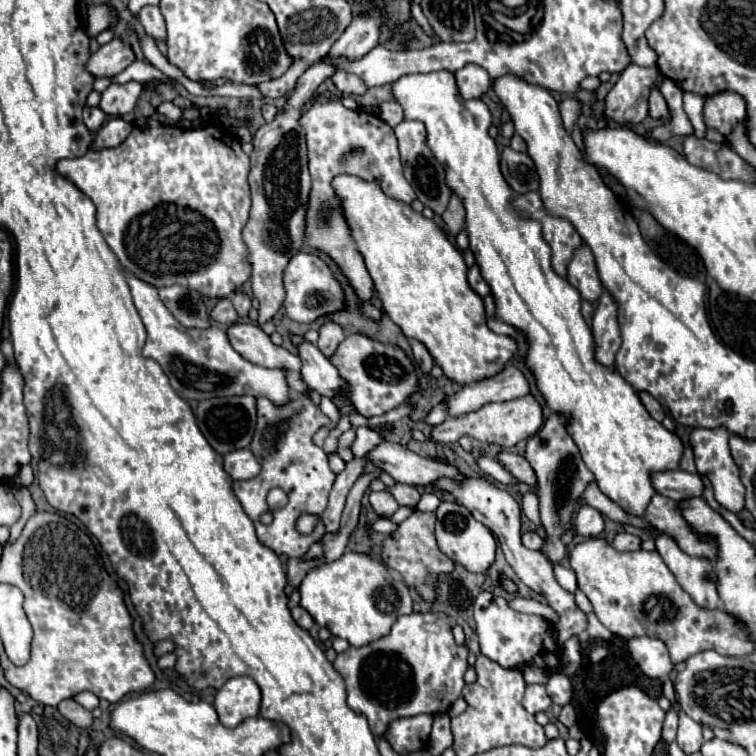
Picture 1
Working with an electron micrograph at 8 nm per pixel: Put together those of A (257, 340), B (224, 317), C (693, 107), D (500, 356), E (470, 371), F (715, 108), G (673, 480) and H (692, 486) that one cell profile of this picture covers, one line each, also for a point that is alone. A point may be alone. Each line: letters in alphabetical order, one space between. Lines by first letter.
A
B
C
D E
F
G H

